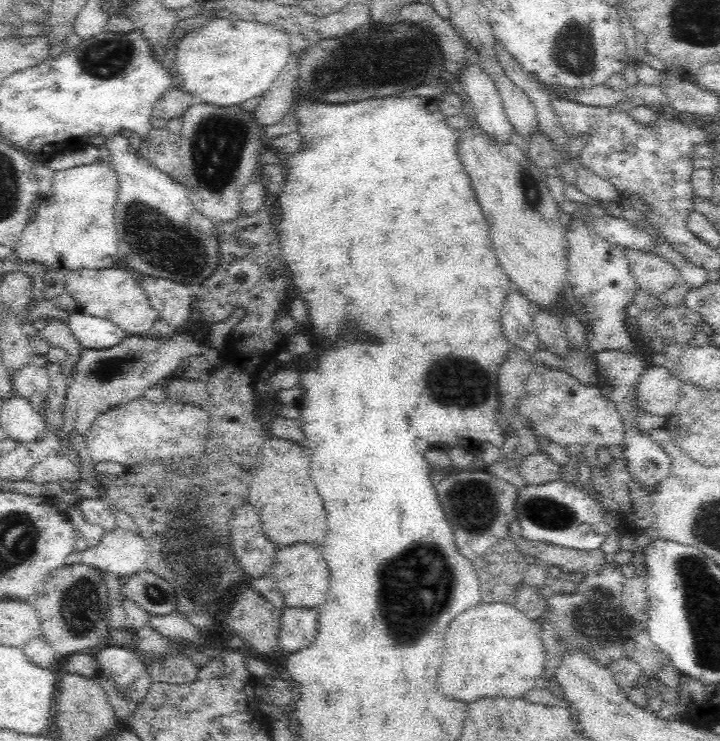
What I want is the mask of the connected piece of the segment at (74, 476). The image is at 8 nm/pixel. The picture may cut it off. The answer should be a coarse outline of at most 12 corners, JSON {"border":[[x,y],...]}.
{"border":[[59,448],[34,464],[25,481],[78,481],[79,467]]}

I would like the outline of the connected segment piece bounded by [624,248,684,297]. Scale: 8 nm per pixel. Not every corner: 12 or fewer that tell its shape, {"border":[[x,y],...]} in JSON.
{"border":[[624,248],[642,292],[658,297],[683,282],[660,256]]}

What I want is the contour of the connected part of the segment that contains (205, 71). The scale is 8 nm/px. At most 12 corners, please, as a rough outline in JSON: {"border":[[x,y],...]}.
{"border":[[214,18],[175,58],[182,89],[220,108],[262,96],[286,31]]}

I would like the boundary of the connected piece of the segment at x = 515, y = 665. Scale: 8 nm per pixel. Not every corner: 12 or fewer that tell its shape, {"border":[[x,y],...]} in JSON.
{"border":[[505,602],[448,628],[448,698],[522,698],[542,681],[540,622]]}

